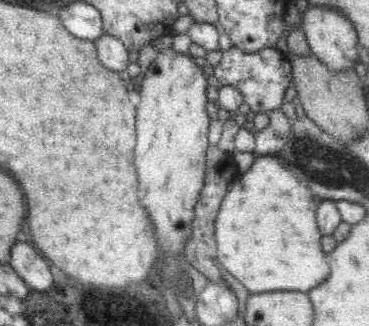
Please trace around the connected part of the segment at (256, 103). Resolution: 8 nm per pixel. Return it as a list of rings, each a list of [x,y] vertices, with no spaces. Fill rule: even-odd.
[[[231,45],[227,50],[221,50],[219,63],[213,69],[213,76],[219,84],[236,88],[242,96],[242,102],[249,106],[251,115],[269,113],[282,105],[285,89],[292,82],[291,63],[287,60],[282,46],[265,48],[252,53],[242,51]]]

